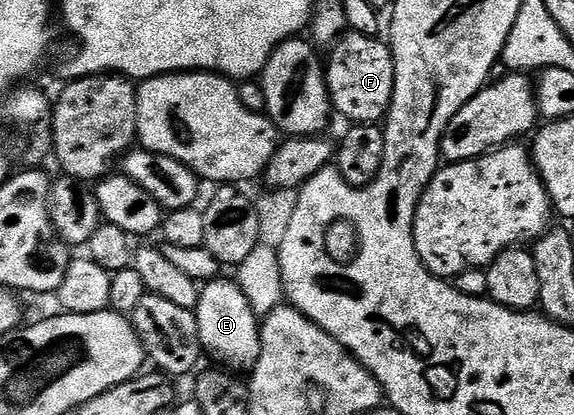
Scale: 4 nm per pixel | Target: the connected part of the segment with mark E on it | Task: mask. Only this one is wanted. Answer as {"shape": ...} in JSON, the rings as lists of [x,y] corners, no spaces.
{"shape":[[[225,278],[212,279],[200,289],[195,309],[200,349],[206,357],[209,356],[212,365],[235,374],[245,374],[254,369],[260,358],[260,323],[239,284]]]}

